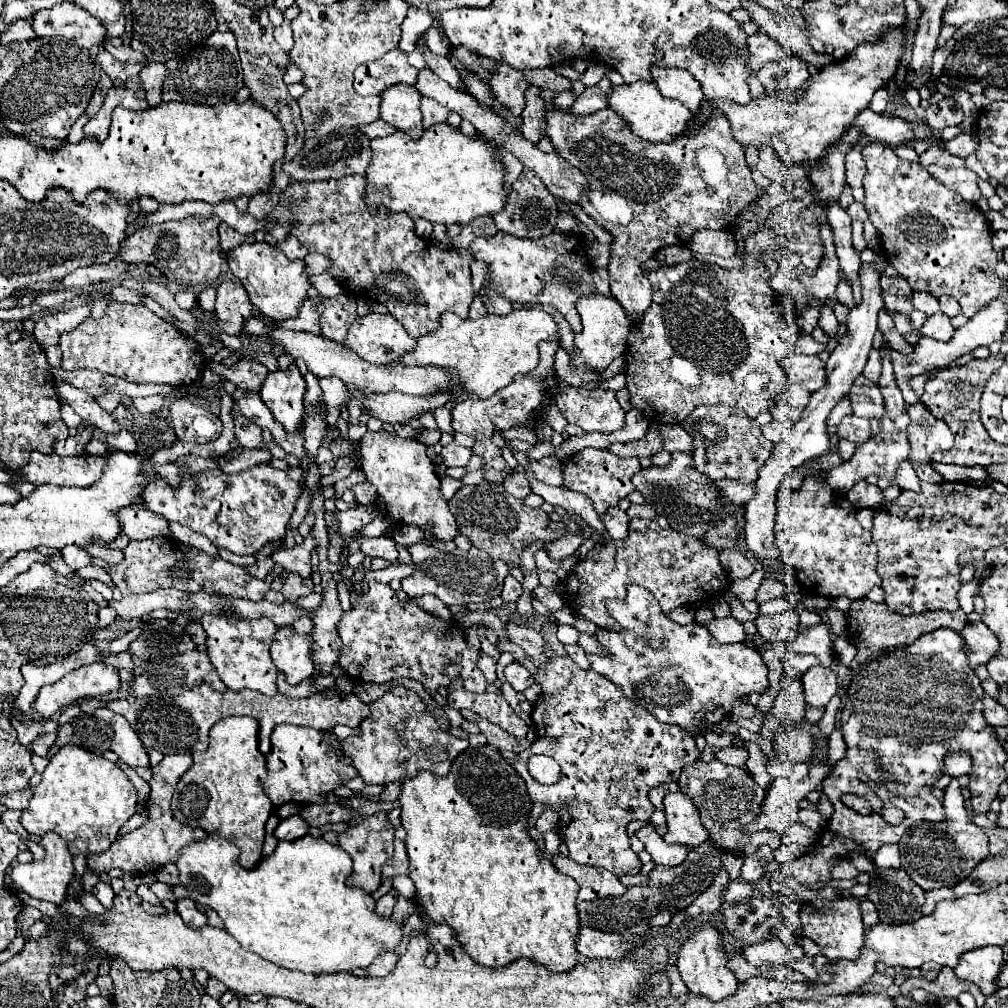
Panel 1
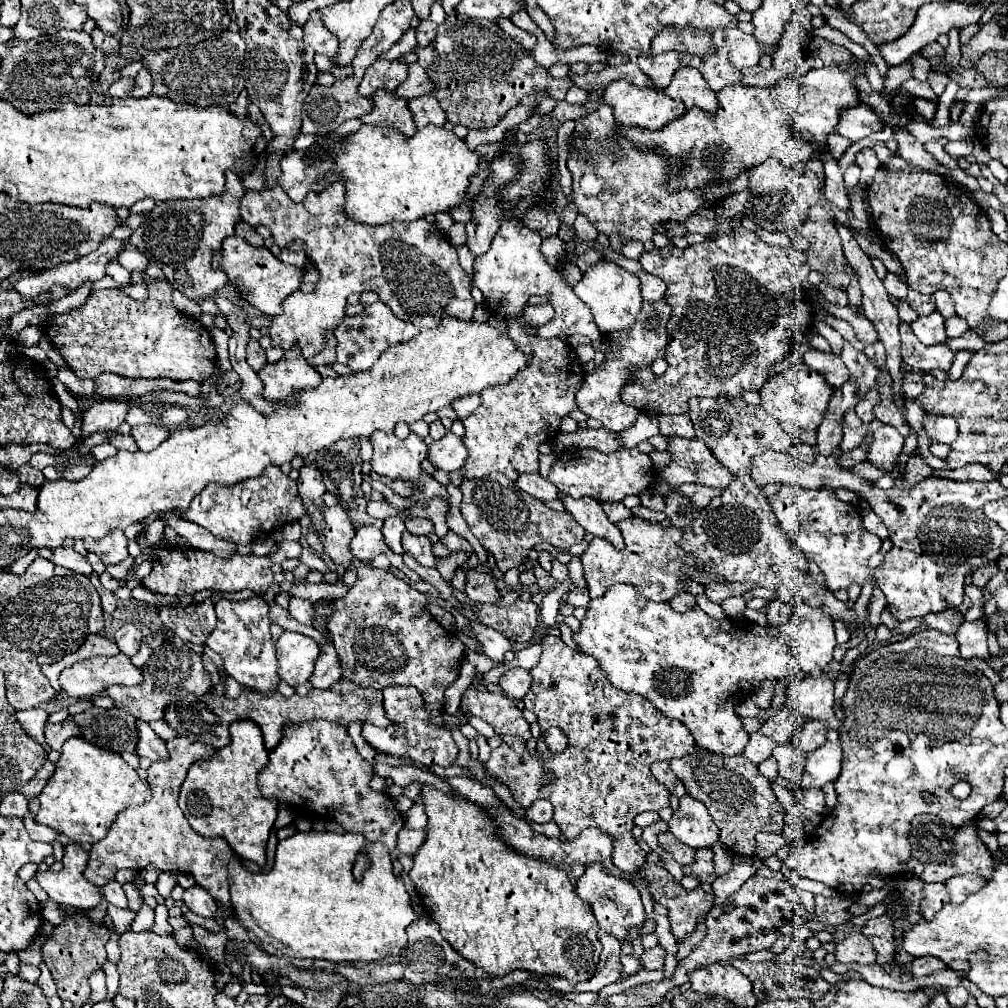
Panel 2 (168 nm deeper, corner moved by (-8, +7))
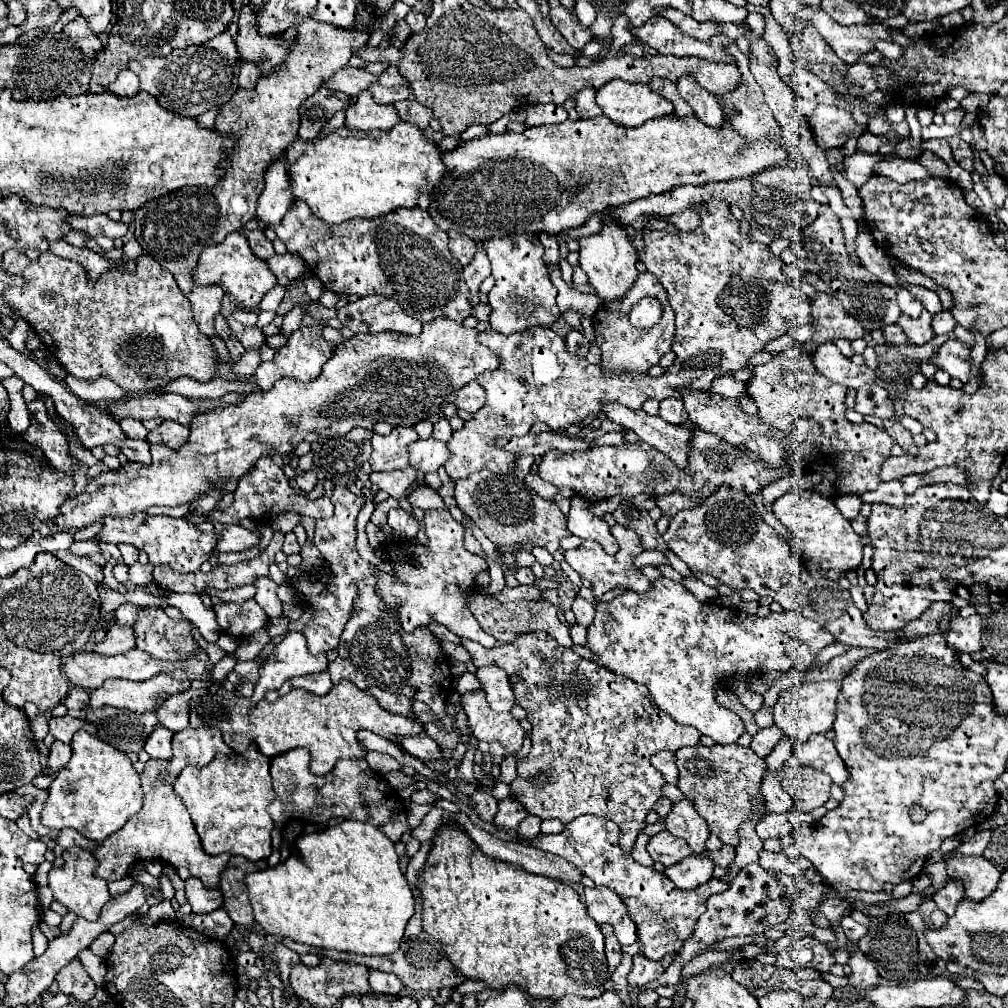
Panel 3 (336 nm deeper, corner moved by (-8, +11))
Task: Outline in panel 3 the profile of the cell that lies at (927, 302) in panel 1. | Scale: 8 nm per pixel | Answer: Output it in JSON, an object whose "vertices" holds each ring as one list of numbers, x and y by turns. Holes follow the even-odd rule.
{"vertices":[[899,288,897,290,897,302,899,302,899,308,909,314,911,318,917,318,921,316,923,308,921,308,921,302,917,298,913,298,913,294,907,290,907,288]]}

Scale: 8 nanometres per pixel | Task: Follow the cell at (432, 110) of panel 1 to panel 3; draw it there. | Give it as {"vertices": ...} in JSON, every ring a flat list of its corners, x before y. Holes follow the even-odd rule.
{"vertices":[[409,100,397,102,395,108,397,108,401,120,413,122,419,128,427,128,429,126,429,120,433,118,433,110,431,108,425,108,423,104,417,104,417,102,411,102,411,104,409,104]]}

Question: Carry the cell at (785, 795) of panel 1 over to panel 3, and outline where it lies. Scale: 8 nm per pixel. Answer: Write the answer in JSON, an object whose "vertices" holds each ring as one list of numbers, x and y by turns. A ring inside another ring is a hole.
{"vertices":[[813,734,807,742,799,744,795,756,799,758,799,764,827,772,835,784,843,784,849,778,847,768,833,746,833,740,829,740,825,734]]}

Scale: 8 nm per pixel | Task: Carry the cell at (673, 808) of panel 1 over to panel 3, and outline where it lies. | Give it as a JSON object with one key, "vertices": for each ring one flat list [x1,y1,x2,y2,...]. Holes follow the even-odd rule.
{"vertices":[[691,800,673,804,673,810,665,818,665,828,673,836,683,838,695,854,705,852,705,842,711,834,709,824,705,824,705,820,701,820,701,816,693,808]]}

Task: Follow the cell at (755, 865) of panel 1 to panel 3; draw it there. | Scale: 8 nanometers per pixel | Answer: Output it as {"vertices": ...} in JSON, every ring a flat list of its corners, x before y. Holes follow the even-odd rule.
{"vertices":[[767,814,765,820,757,824,757,836,765,842,769,838,783,838,793,832,789,814]]}

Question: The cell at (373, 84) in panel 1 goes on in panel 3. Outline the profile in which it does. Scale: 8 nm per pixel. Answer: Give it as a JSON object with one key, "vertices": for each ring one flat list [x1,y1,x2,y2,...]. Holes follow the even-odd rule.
{"vertices":[[345,66,343,70,337,72,337,76,333,76,331,80,327,80,323,86,327,86,329,90,345,92,347,96,355,98,357,94,361,94,363,90,367,90,369,84,373,84,373,80,377,80,377,76,371,74,371,72,367,72,365,68]]}

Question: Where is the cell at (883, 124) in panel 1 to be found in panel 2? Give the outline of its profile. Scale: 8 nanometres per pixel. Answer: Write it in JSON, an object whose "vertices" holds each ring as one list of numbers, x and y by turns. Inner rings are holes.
{"vertices":[[859,104,859,106,847,108,841,112,835,132,845,136,853,144,853,142,857,142,873,132,881,132,881,130,883,130,881,118,871,108,865,108,865,104]]}

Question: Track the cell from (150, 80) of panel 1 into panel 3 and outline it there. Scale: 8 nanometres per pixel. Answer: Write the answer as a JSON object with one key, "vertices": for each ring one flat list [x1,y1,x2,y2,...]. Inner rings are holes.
{"vertices":[[121,70,109,90,117,96,135,96,139,92,139,76,131,70]]}

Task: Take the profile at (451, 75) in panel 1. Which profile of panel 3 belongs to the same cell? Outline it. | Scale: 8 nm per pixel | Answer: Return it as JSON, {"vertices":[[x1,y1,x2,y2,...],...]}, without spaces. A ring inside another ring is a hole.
{"vertices":[[411,10,411,12,407,14,405,22,411,26,413,32,419,32,421,28,425,28,425,16,423,16,423,12,419,12,419,10]]}

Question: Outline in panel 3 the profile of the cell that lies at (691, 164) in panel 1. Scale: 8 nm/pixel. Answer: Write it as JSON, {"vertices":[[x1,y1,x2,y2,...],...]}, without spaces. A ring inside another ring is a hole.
{"vertices":[[585,88,575,96,575,100,577,100,575,110,577,110,579,118,595,118,595,116,603,114,601,106,595,102,595,92,597,90,593,90,593,88]]}

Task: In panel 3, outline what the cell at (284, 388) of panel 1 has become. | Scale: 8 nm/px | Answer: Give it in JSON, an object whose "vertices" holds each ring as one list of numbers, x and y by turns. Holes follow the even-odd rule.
{"vertices":[[305,326,293,332,287,340,285,346,281,346,271,362,261,362,259,368,255,370,255,382,261,390,269,390,277,378,283,376,293,376,293,378,317,378,321,374,323,364,331,358,333,346,323,340,321,336,323,326]]}

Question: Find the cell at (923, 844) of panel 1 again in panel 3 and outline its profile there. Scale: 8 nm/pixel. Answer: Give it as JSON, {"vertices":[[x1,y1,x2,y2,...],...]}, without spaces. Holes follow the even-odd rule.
{"vertices":[[955,854,949,860,945,860,945,866,947,866,947,876,963,880,965,896,975,902,987,898,997,888,1001,876,999,868,995,868,983,856]]}

